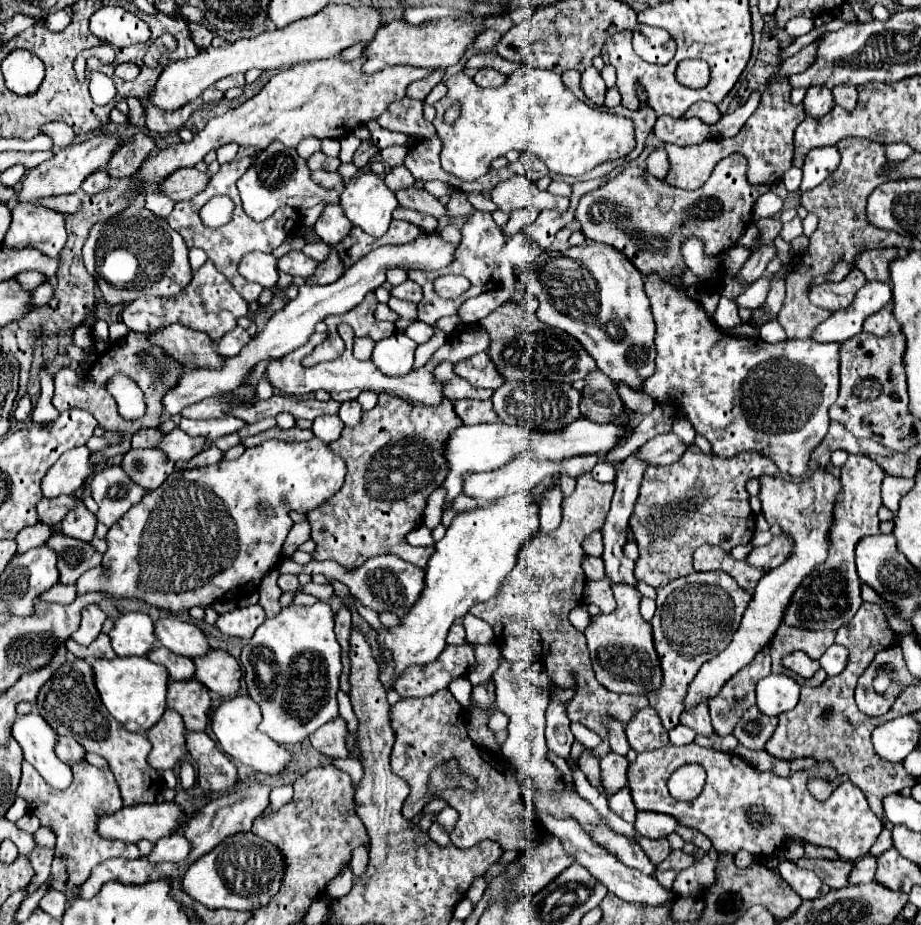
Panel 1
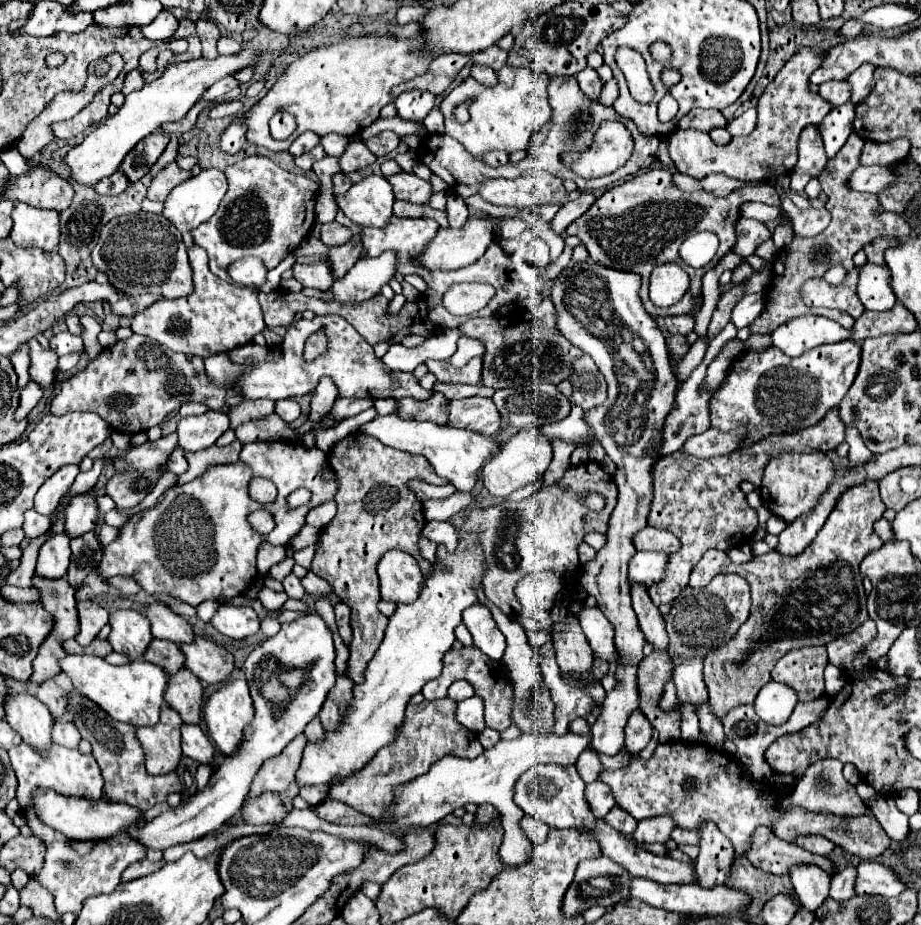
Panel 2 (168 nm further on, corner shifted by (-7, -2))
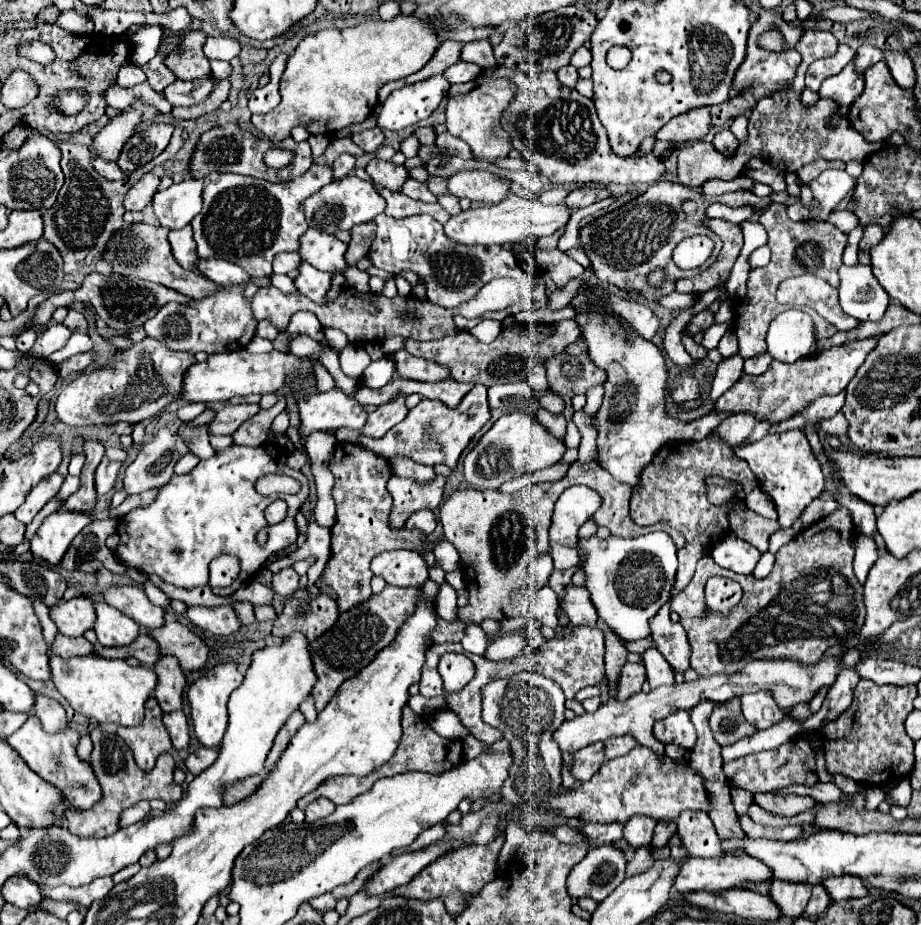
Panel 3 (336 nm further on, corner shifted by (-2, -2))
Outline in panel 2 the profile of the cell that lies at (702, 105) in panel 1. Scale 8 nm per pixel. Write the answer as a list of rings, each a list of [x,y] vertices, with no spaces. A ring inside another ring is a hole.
[[[695,108],[689,111],[681,121],[677,123],[679,129],[697,129],[697,131],[711,131],[717,127],[725,127],[727,119],[716,109]]]

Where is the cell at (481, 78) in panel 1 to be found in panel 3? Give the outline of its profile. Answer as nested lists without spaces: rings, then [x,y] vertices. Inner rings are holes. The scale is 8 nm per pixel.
[[[458,61],[456,65],[452,65],[444,71],[444,75],[448,77],[450,83],[468,83],[468,81],[476,79],[480,73],[482,73],[482,69],[478,65],[466,63],[466,61]]]

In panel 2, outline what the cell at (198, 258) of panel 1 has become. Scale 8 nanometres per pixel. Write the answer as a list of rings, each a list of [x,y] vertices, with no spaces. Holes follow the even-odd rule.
[[[205,169],[201,171],[197,177],[191,177],[187,181],[183,181],[181,185],[177,185],[165,199],[165,209],[163,209],[163,217],[175,225],[175,229],[183,235],[183,243],[187,249],[193,246],[191,239],[191,229],[199,227],[203,221],[207,221],[219,207],[223,195],[227,191],[227,179],[225,173],[219,169]]]

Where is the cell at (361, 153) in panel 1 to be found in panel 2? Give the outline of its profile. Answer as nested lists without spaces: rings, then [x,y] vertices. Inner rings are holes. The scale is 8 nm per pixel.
[[[351,141],[345,147],[343,155],[339,157],[339,167],[345,173],[361,171],[361,169],[365,169],[365,167],[369,167],[373,163],[375,163],[375,155],[365,147],[363,141]]]

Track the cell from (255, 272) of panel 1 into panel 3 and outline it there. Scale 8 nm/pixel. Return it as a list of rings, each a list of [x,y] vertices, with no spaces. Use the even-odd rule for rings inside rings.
[[[198,259],[198,269],[218,285],[246,283],[250,279],[250,275],[242,267],[236,267],[234,263],[228,263],[224,259]]]

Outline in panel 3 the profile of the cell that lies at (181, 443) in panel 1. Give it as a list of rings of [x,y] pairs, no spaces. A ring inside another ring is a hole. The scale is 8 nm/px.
[[[108,457],[102,459],[102,463],[96,469],[96,491],[98,491],[98,495],[106,495],[114,487],[114,481],[118,477],[120,467],[122,467],[120,461],[110,461]]]

